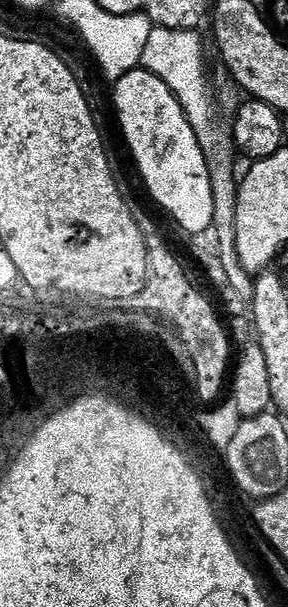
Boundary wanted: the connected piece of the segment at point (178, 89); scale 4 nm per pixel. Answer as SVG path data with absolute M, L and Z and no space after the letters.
M152 27L149 42L145 45L142 67L147 68L157 78L161 78L173 90L173 94L181 102L189 122L195 128L197 138L201 142L203 152L207 156L207 165L211 171L213 182L213 202L215 213L211 223L210 239L215 239L213 253L221 260L233 292L250 293L253 280L249 273L241 266L237 254L237 230L235 229L235 215L239 201L239 189L235 176L231 173L231 156L227 153L229 140L223 137L218 128L219 112L215 109L215 96L211 93L211 80L207 77L207 56L203 53L203 40L198 31L169 30L168 28Z

